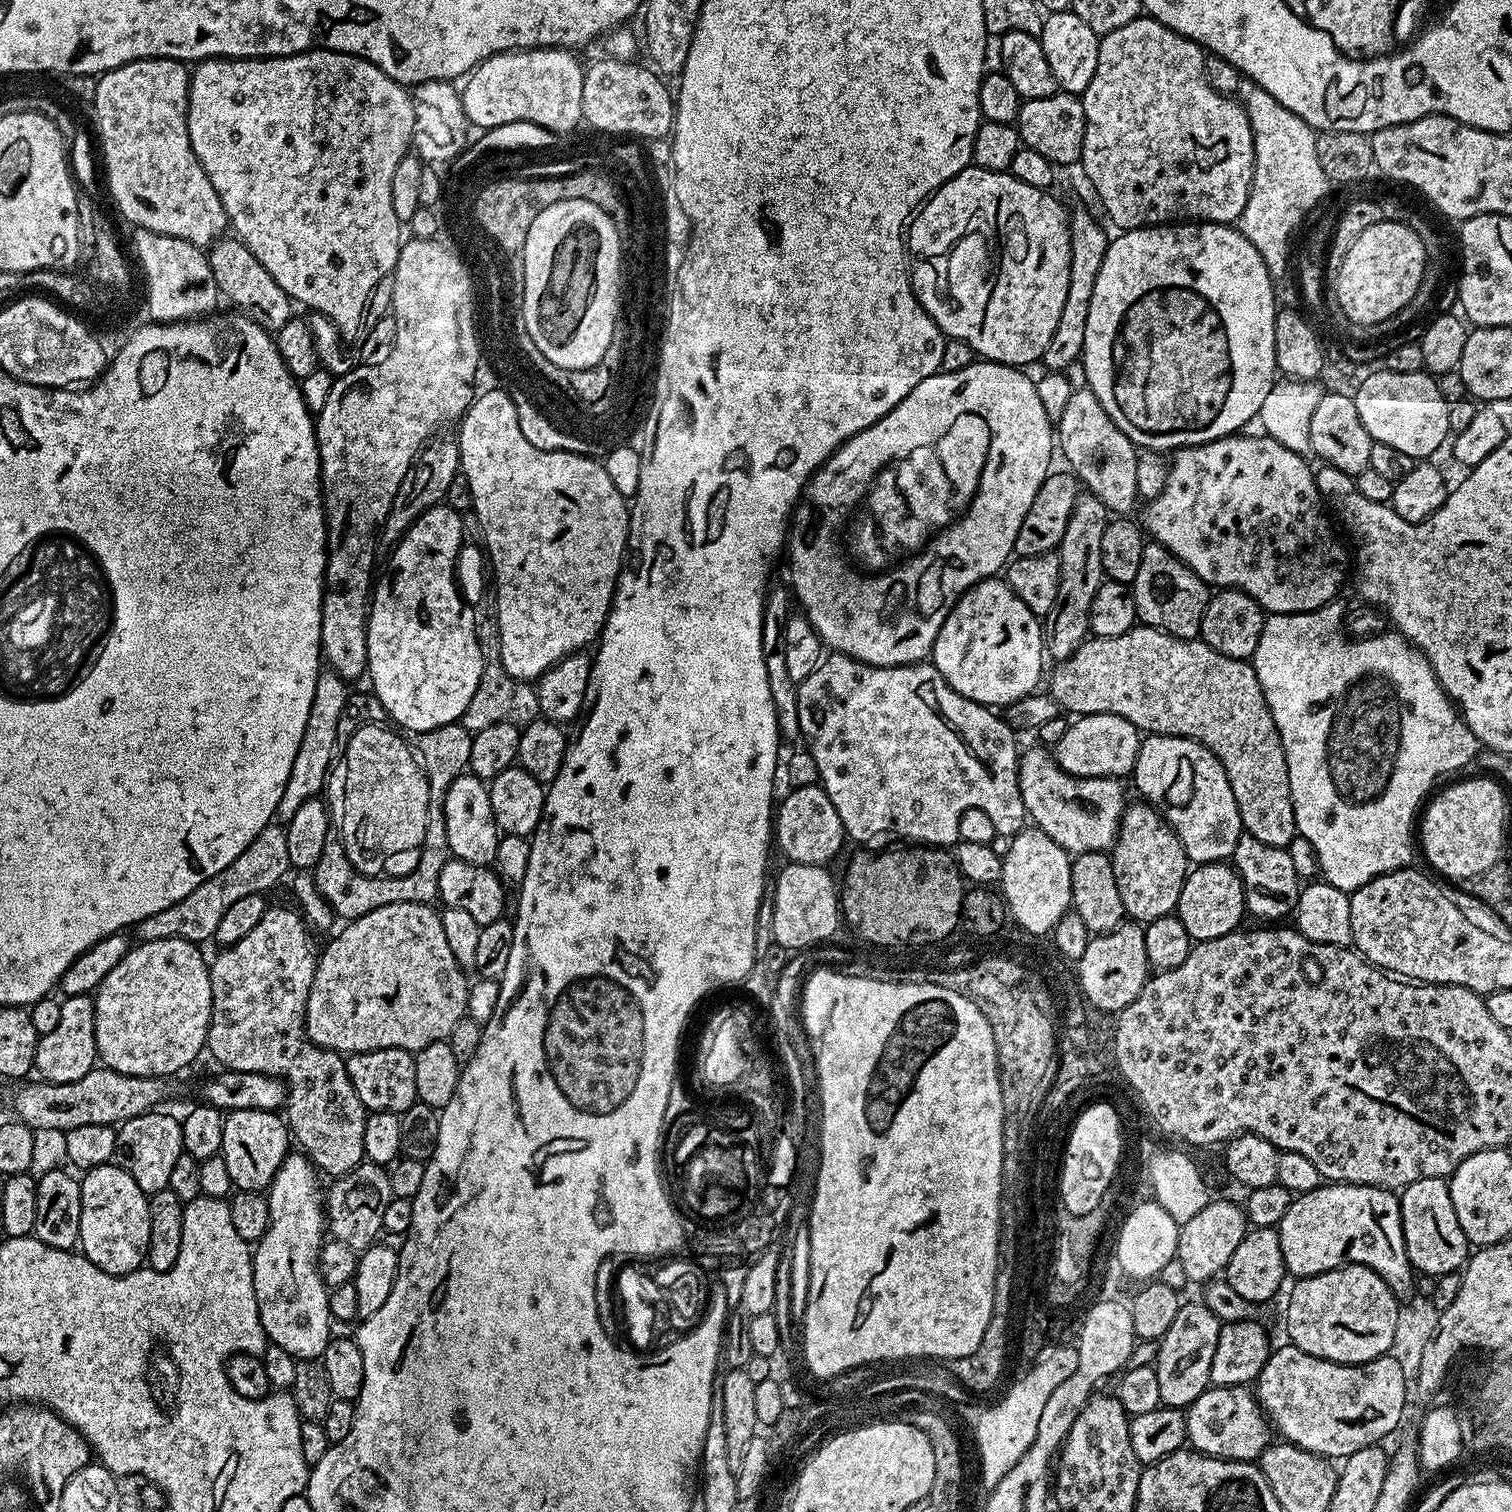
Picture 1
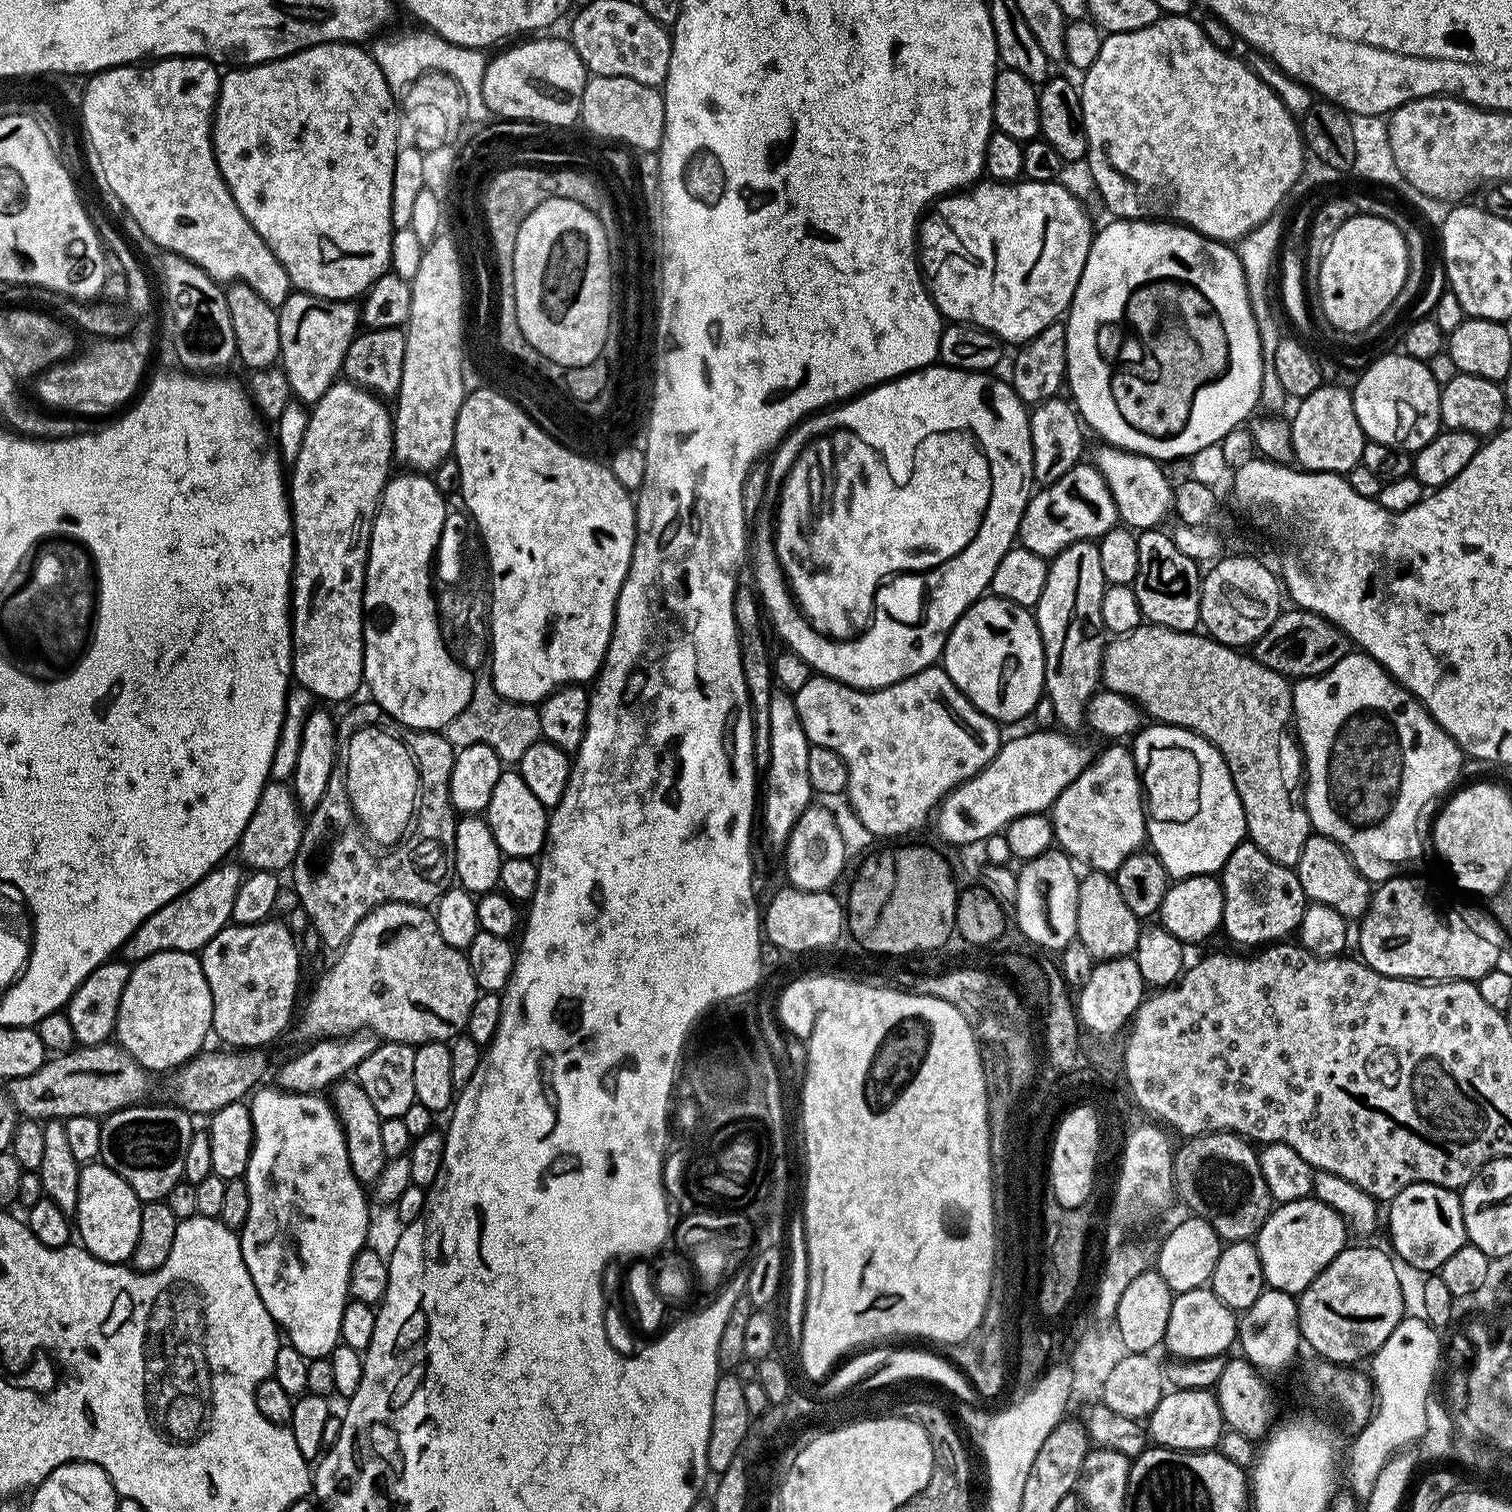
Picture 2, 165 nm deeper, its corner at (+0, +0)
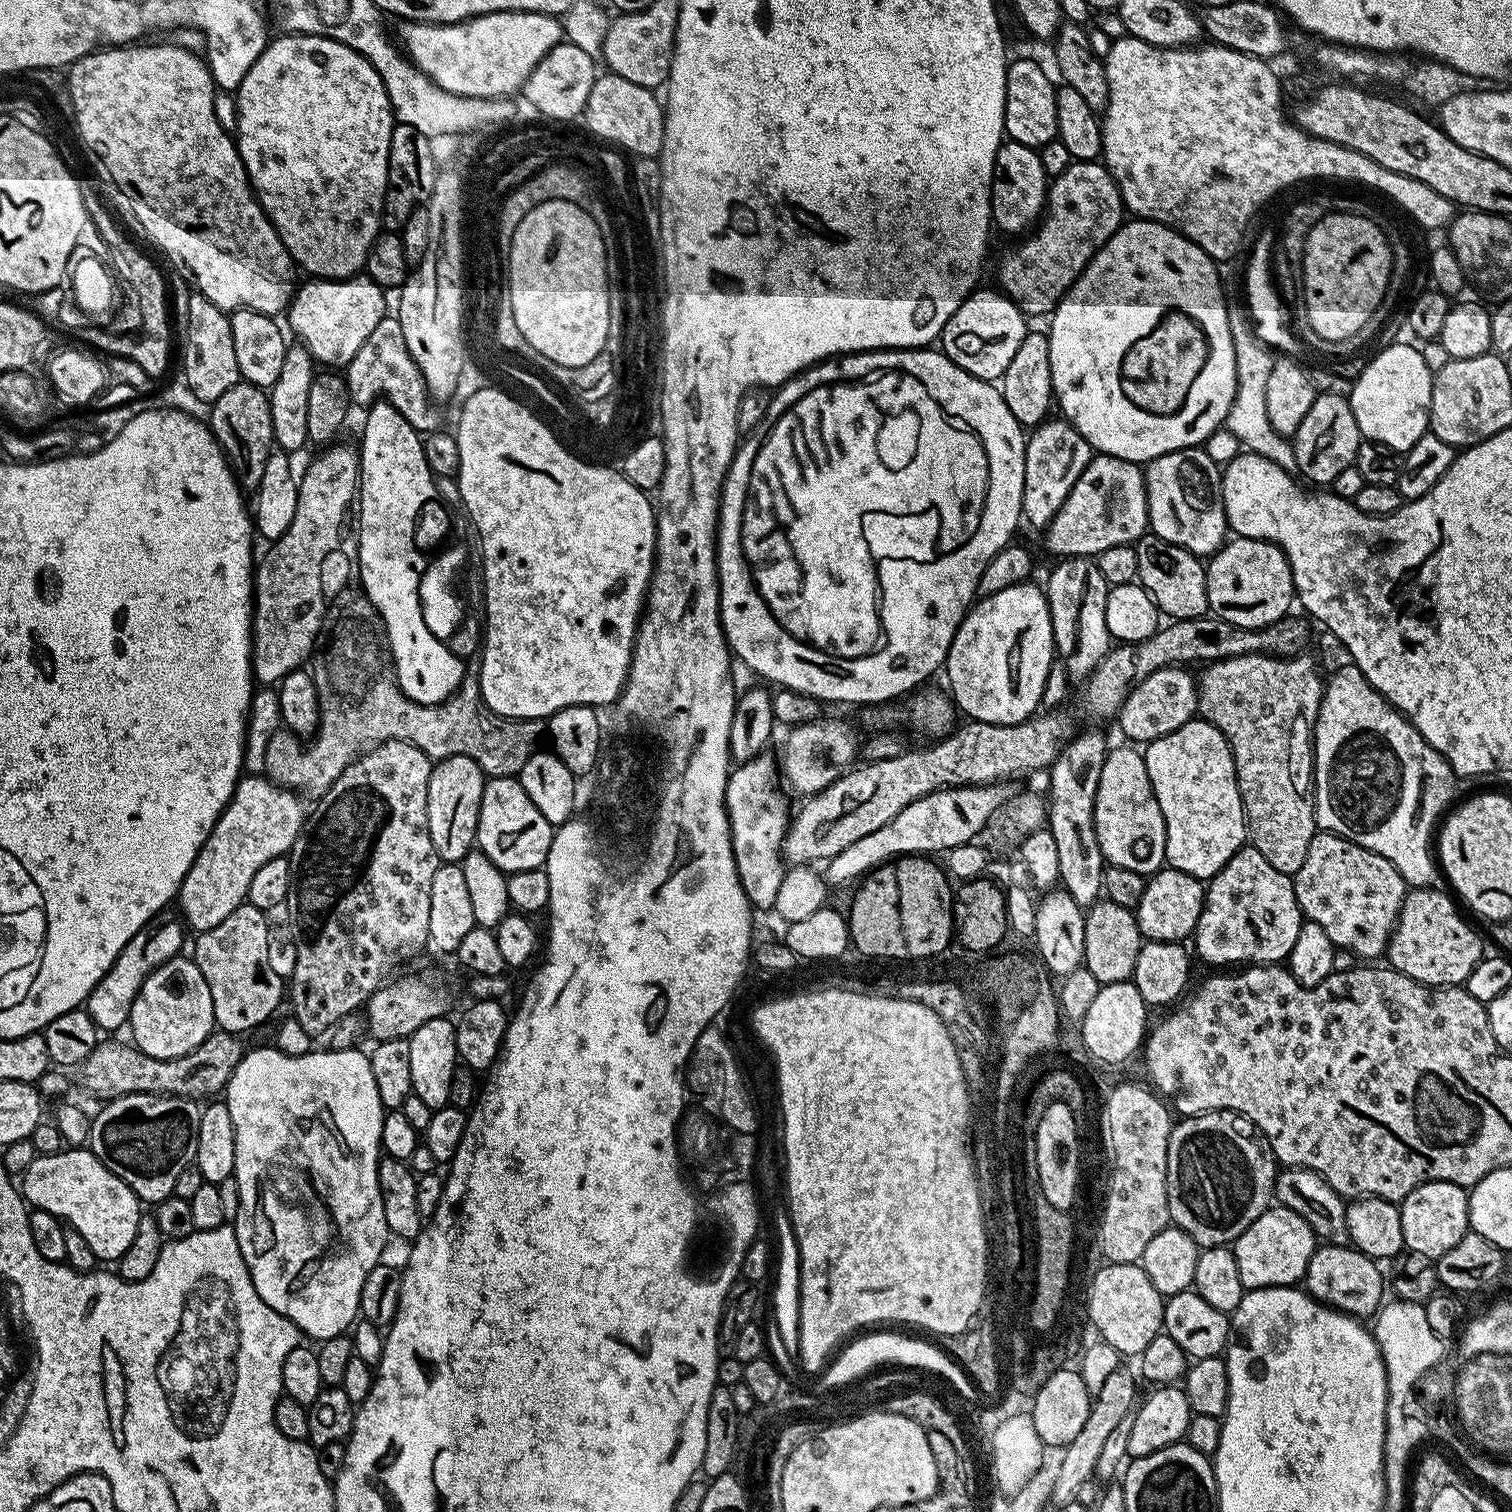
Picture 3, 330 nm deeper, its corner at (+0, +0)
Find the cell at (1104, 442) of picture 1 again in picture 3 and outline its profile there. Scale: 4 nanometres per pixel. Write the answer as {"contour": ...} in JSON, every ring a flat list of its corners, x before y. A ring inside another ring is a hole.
{"contour":[[1183,448,1167,452,1145,465,1144,483,1147,488,1147,508,1149,529,1153,535,1172,545,1180,545,1189,552,1204,558,1221,547,1228,534,1225,506,1221,494,1221,467,1202,448]]}

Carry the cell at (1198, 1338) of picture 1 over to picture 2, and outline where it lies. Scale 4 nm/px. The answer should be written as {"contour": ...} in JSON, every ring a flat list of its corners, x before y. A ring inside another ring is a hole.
{"contour":[[1205,1286,1177,1292,1170,1306,1170,1322,1166,1322,1163,1347,1169,1348,1180,1362,1205,1360,1211,1356,1224,1356,1227,1348,1237,1343,1238,1316,1233,1309,1227,1308,1214,1294,1211,1287]]}

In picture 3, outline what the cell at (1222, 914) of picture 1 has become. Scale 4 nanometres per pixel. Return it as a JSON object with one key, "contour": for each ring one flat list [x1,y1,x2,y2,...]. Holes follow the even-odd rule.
{"contour":[[1165,866,1147,877,1148,885,1142,894,1142,902,1134,909,1140,935,1145,941,1171,940,1184,942,1195,933,1196,923,1204,909,1206,884,1199,876,1191,876,1182,870]]}

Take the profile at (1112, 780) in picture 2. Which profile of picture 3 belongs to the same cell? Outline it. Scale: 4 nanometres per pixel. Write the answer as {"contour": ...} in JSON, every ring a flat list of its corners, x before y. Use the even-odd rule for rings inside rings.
{"contour":[[1113,747,1102,762,1102,778,1098,778,1098,794,1094,798,1094,830,1109,865,1122,866,1147,877,1165,867,1166,822,1152,792,1143,755,1135,747,1124,747,1128,748]]}

